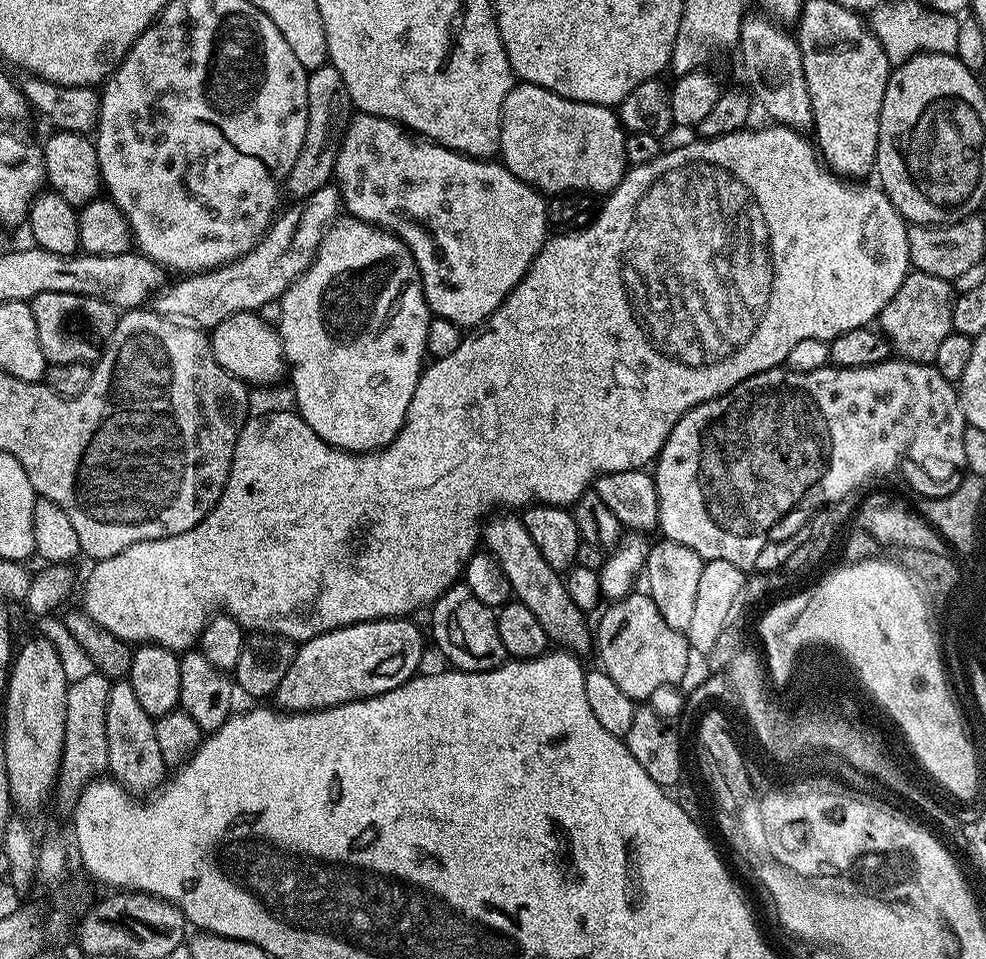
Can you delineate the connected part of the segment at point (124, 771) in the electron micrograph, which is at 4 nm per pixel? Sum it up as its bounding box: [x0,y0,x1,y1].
[105,682,166,794]

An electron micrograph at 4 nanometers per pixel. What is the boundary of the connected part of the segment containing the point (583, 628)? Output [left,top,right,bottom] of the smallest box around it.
[482,515,594,654]

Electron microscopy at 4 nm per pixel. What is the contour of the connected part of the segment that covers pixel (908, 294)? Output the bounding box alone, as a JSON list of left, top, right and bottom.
[878,271,954,364]

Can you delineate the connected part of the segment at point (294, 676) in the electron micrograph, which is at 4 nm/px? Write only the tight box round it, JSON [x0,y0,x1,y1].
[275,618,424,714]

